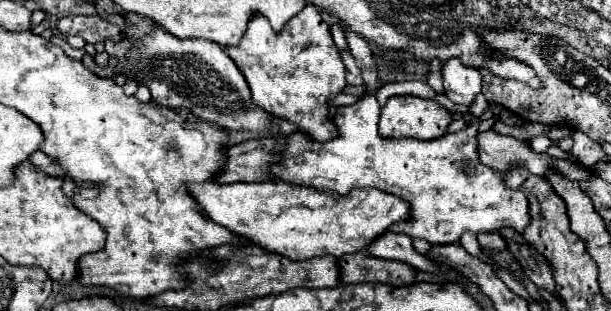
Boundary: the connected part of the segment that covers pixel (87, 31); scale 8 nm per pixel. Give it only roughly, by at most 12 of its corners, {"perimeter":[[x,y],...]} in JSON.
{"perimeter":[[66,16],[60,36],[82,36],[88,44],[120,42],[120,28],[100,16]]}

